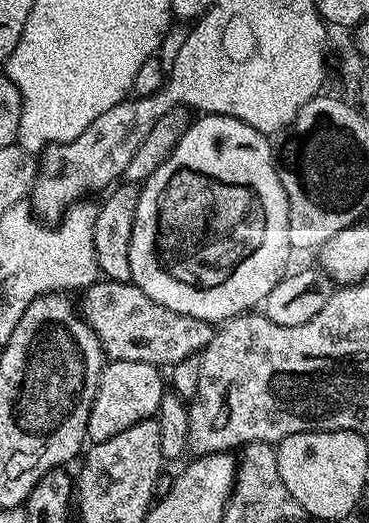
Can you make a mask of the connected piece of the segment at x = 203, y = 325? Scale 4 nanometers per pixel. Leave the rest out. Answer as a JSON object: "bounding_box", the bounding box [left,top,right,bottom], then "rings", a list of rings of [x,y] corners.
{"bounding_box":[80,280,216,368],"rings":[[[98,280],[93,286],[82,290],[80,297],[82,319],[90,325],[92,332],[96,332],[102,345],[102,353],[110,360],[140,360],[144,364],[169,368],[180,360],[201,355],[202,349],[212,341],[216,333],[211,323],[196,320],[192,316],[184,316],[180,312],[172,312],[172,308],[156,304],[156,300],[152,300],[139,286],[130,282]]]}

